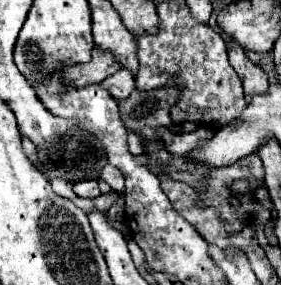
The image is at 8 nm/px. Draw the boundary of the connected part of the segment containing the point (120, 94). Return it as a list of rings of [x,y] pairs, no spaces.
[[[121,68],[111,78],[103,80],[103,88],[109,90],[115,100],[123,100],[135,90],[135,74],[127,68]]]

